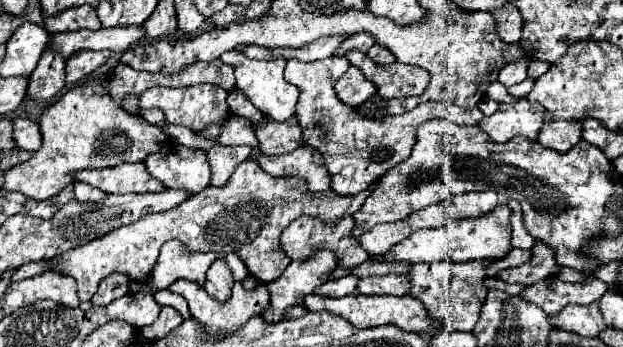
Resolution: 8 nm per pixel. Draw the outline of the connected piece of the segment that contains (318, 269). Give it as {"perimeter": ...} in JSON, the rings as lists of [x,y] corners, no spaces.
{"perimeter":[[[319,250],[313,254],[313,258],[307,258],[307,260],[293,260],[285,272],[267,284],[267,290],[269,290],[269,306],[265,308],[265,314],[267,314],[267,324],[277,324],[281,320],[287,320],[287,314],[293,306],[303,306],[303,300],[305,296],[313,294],[315,288],[323,282],[329,280],[329,274],[337,268],[337,256],[331,252],[331,250]]]}

